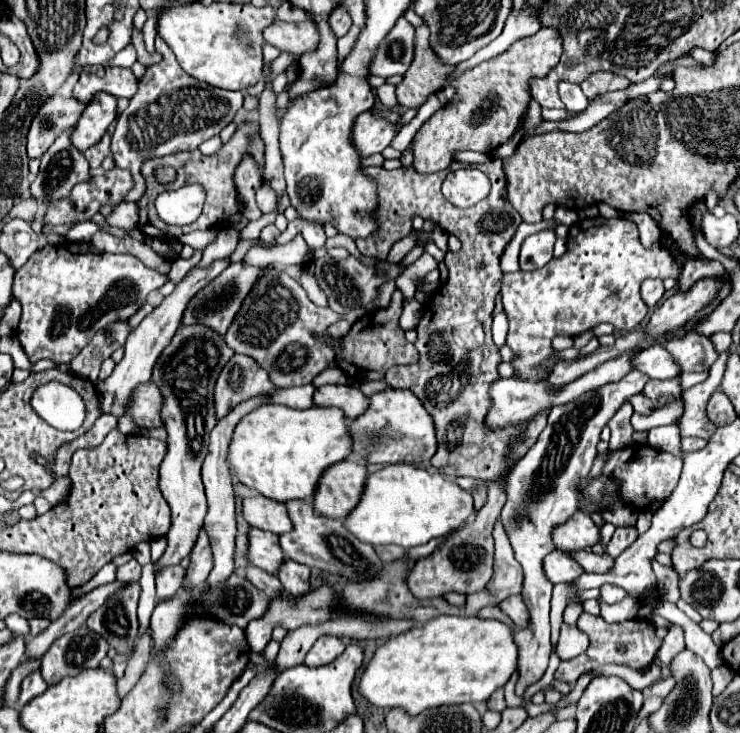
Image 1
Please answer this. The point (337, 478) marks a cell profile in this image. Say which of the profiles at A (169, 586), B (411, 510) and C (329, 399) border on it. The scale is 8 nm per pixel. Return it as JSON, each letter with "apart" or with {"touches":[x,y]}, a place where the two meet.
{"A":"apart","B":{"touches":[360,498]},"C":"apart"}

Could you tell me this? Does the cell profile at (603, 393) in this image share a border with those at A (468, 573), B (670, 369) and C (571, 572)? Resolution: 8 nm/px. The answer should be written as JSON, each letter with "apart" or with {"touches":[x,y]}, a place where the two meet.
{"A":{"touches":[504,498]},"B":{"touches":[642,372]},"C":{"touches":[544,570]}}

